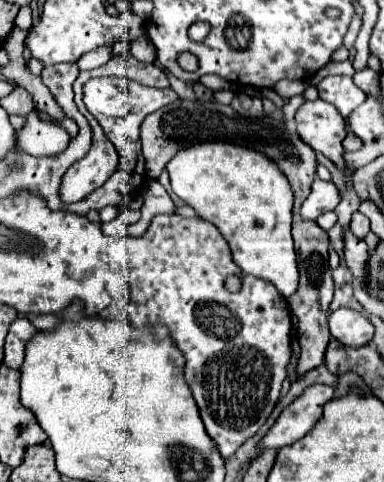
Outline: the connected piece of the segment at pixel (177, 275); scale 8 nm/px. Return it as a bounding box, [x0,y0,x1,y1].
[128,216,292,458]

